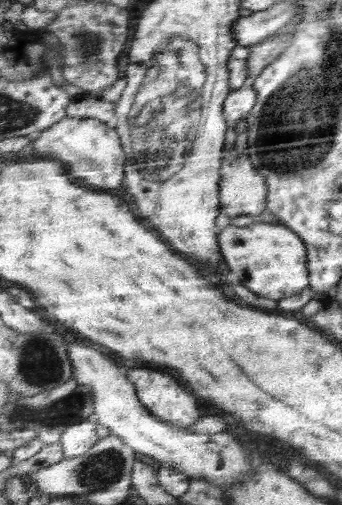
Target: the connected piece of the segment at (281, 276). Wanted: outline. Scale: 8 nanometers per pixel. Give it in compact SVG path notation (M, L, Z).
M256 220L245 227L227 226L219 234L227 263L251 291L261 293L265 298L281 301L303 294L310 286L312 271L308 244L293 228L279 222L265 223Z

